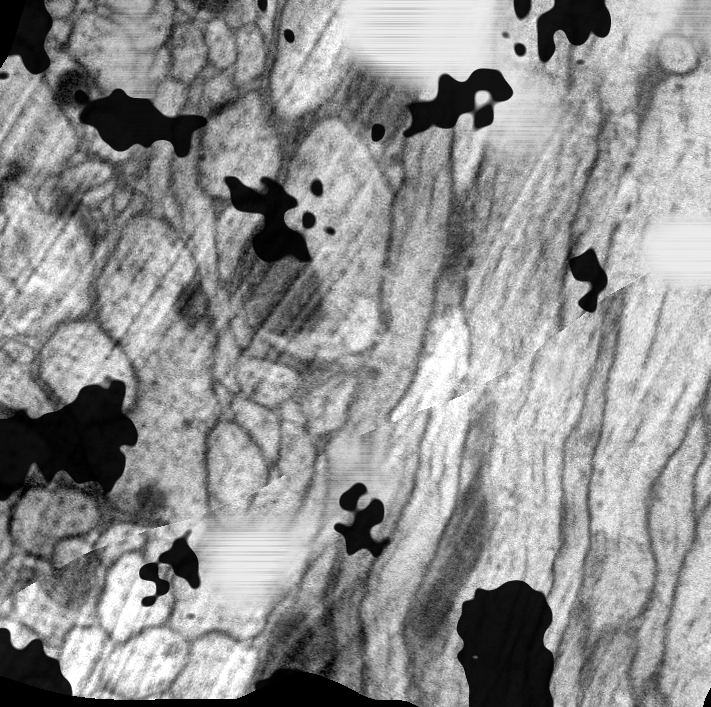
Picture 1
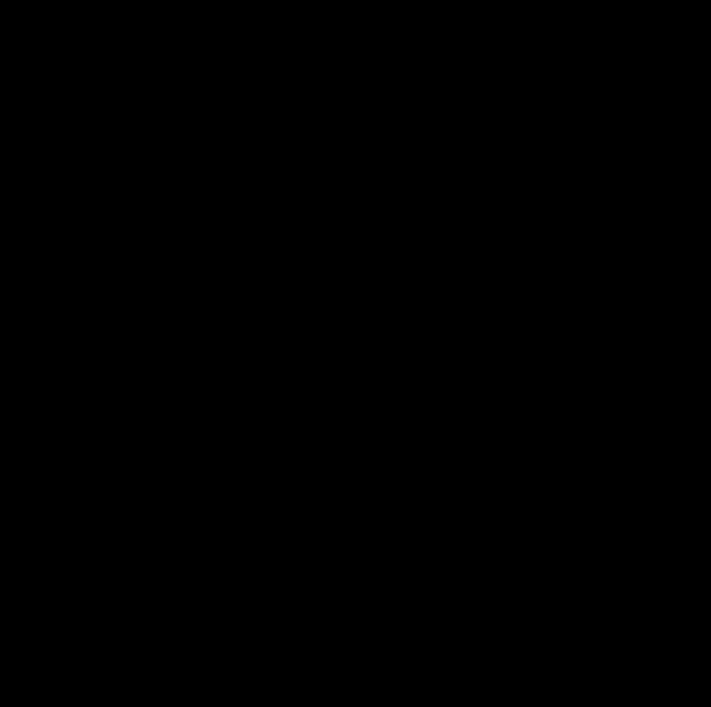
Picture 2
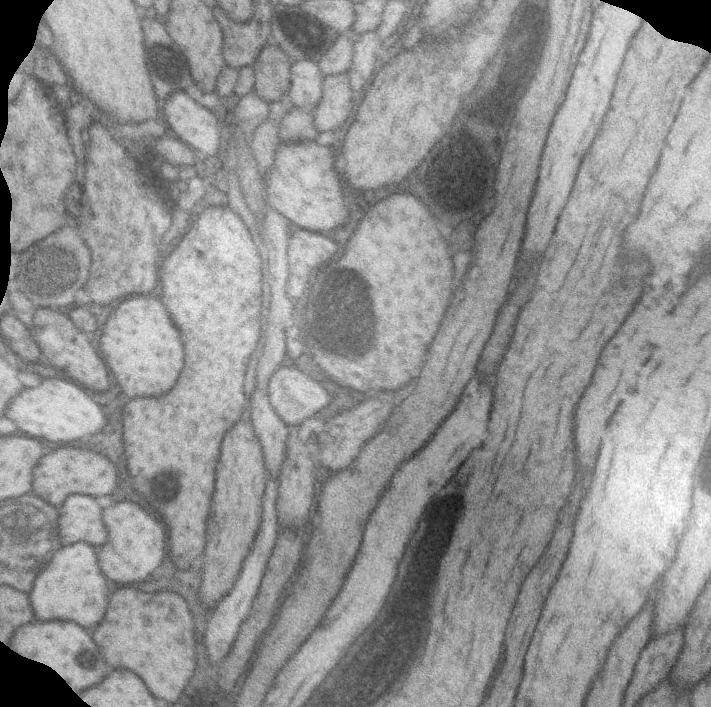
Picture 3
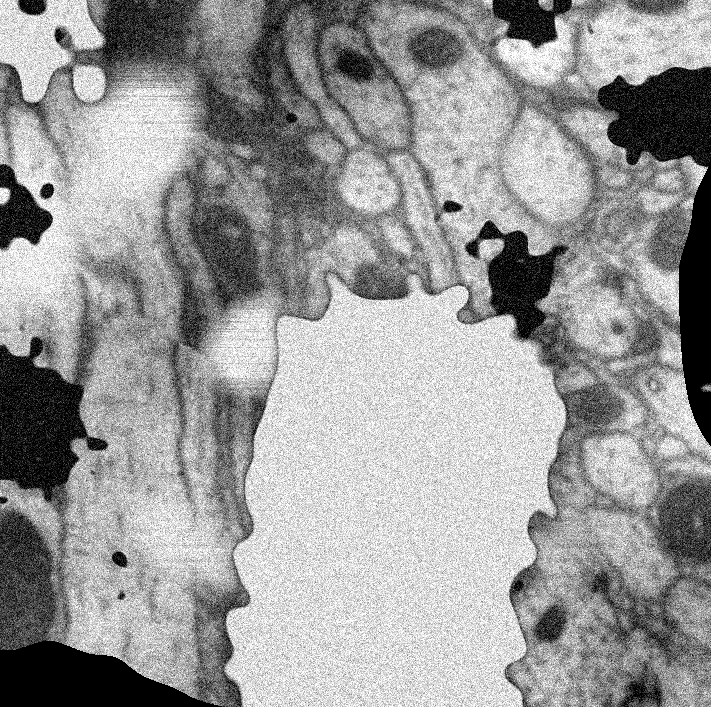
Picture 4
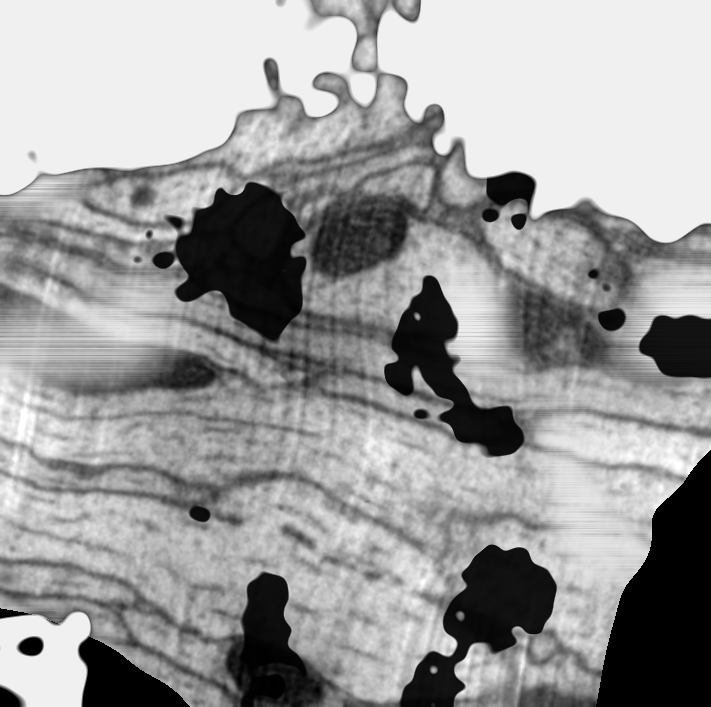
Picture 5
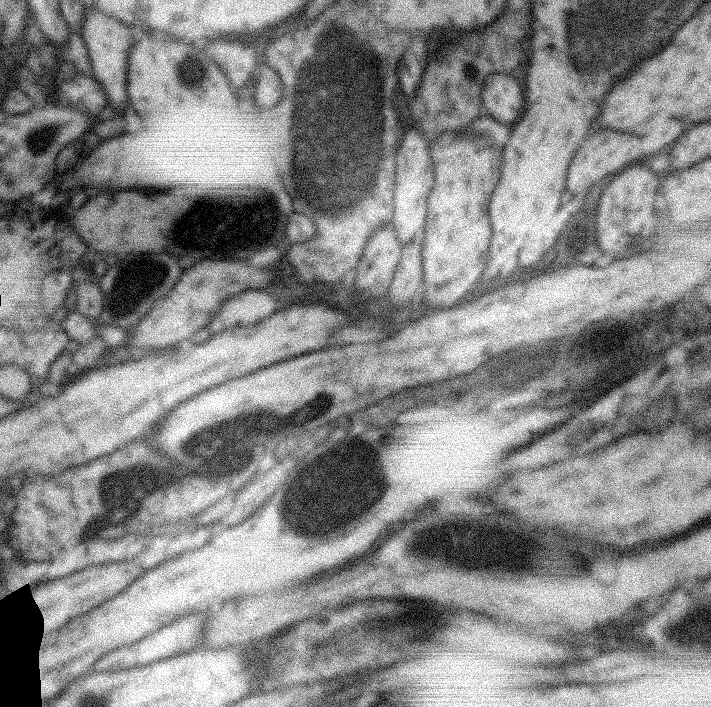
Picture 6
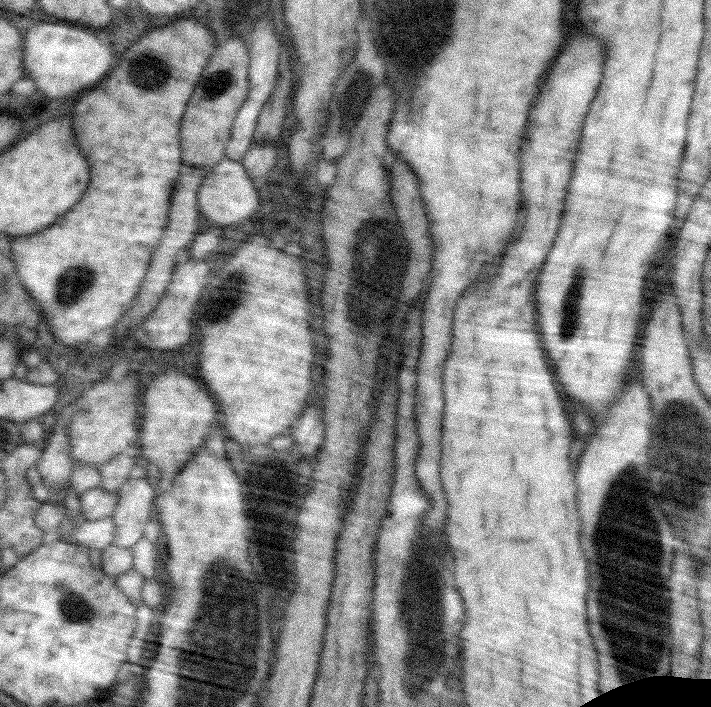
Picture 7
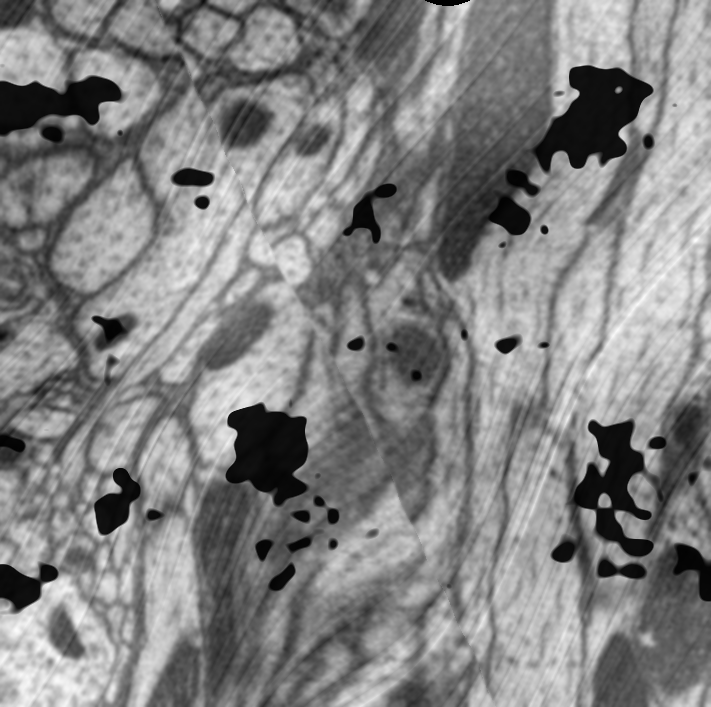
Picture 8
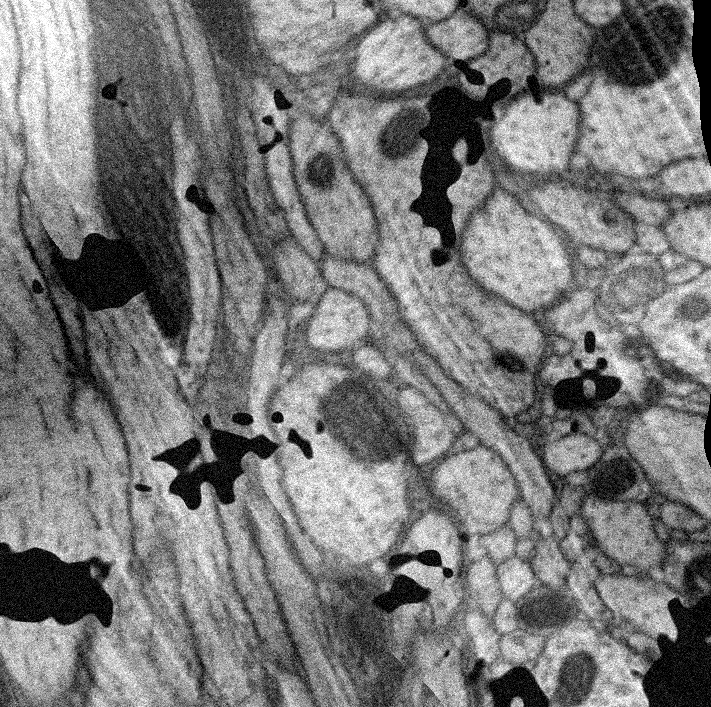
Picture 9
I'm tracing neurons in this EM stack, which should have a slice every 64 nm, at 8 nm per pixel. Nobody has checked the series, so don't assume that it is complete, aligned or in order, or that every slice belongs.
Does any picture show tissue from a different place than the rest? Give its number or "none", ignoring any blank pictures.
6

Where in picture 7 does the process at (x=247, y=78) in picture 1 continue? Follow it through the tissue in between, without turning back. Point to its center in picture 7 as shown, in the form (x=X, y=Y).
(x=132, y=513)

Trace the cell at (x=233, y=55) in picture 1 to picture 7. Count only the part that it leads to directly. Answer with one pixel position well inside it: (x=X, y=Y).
(x=97, y=505)

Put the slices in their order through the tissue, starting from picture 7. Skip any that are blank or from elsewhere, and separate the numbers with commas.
7, 4, 8, 9, 5, 3, 1

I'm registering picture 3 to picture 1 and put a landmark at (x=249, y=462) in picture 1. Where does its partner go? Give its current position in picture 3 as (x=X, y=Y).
(x=252, y=489)

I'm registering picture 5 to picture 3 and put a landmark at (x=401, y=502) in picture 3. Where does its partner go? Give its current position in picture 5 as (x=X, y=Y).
(x=190, y=336)

